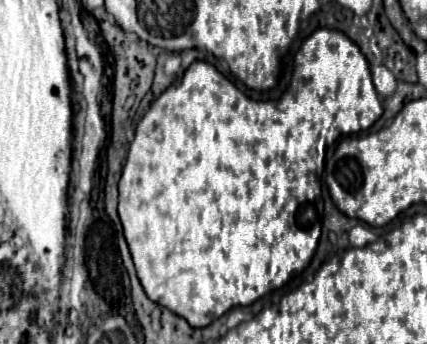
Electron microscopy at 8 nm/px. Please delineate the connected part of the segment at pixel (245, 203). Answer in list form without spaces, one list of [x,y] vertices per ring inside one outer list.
[[[317,29],[309,39],[303,41],[299,53],[295,55],[295,73],[291,81],[291,89],[277,101],[251,101],[243,95],[229,79],[225,79],[213,65],[205,61],[195,61],[185,75],[175,81],[161,97],[151,105],[145,117],[139,121],[135,129],[135,139],[129,147],[127,163],[123,167],[123,175],[118,183],[117,211],[123,223],[123,235],[131,249],[131,257],[139,275],[139,281],[147,293],[147,297],[175,315],[183,317],[191,327],[207,327],[221,315],[225,315],[231,307],[237,305],[251,305],[263,295],[273,289],[283,287],[295,273],[301,273],[311,257],[315,255],[319,235],[321,235],[321,217],[323,217],[323,201],[321,201],[321,187],[319,181],[323,177],[325,154],[328,139],[337,142],[339,137],[359,133],[369,129],[383,113],[381,101],[371,81],[371,69],[361,53],[361,49],[341,31],[333,29]]]

